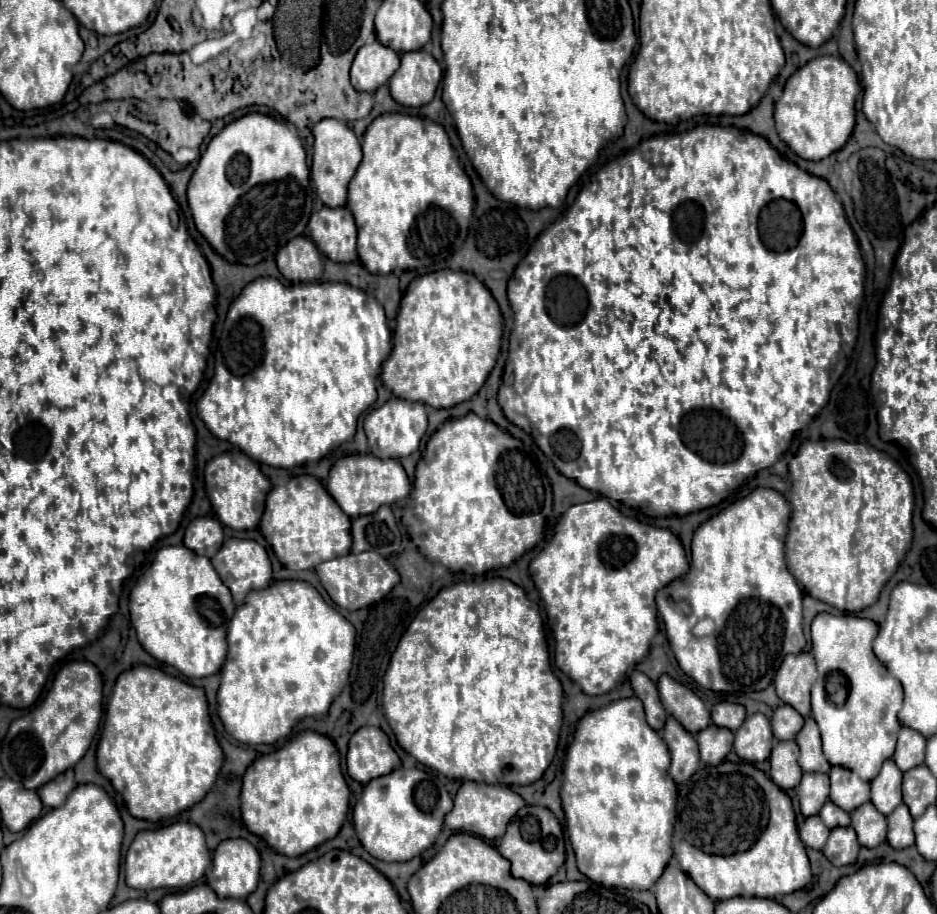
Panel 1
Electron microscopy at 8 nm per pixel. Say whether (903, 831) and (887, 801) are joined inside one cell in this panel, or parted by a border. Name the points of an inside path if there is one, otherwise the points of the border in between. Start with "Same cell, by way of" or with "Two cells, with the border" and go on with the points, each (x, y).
Two cells, with the border (886, 818), (887, 815), (890, 815), (899, 805), (902, 804)

